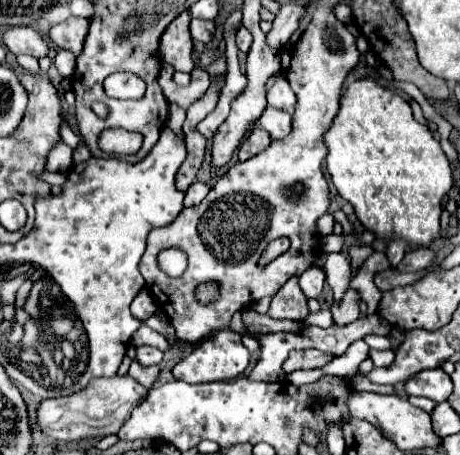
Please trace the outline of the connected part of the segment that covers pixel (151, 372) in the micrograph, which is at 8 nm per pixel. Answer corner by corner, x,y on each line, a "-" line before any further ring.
131,363
131,369
129,369
129,375
141,383
145,389
151,389
151,385
155,383
155,379
159,377
159,365
151,365
151,367
143,367
139,363

